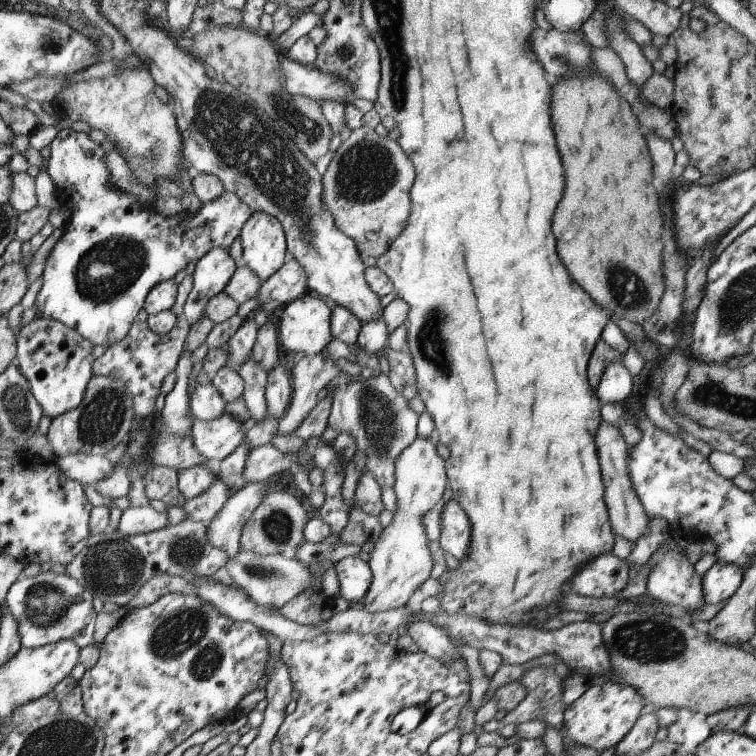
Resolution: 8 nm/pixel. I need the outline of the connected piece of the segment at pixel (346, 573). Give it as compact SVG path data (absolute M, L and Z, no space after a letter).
M356 555L344 557L333 567L339 581L339 596L348 601L350 606L358 606L372 580L368 565Z

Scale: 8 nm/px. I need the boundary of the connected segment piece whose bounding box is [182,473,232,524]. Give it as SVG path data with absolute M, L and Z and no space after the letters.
M215 473L214 480L207 491L193 499L185 499L182 506L183 512L189 520L205 524L211 522L213 516L230 498L231 492L232 490L226 486L224 481L218 479Z

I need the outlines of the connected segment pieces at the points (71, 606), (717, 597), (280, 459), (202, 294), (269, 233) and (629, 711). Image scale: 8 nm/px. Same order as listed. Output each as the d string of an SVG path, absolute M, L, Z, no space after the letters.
M49 570L13 582L5 593L3 605L17 622L21 647L41 648L62 639L71 639L81 648L94 644L92 635L96 614L92 608L93 596L69 573L59 575Z
M715 562L701 578L704 603L719 604L728 600L740 586L742 572L743 568Z
M269 443L250 450L242 472L245 484L267 481L282 471L294 470L300 463L297 454L276 450Z
M220 247L209 250L194 265L192 286L181 313L188 325L202 317L206 303L223 291L225 284L236 270L228 250Z
M253 212L238 238L246 268L261 282L278 272L288 258L282 227L267 214Z
M603 678L594 680L577 700L566 706L563 716L564 736L599 752L615 747L633 727L644 704L631 686L605 681Z

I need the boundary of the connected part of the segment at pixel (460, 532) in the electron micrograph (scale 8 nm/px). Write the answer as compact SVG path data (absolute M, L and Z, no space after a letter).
M451 500L442 509L440 523L441 532L437 540L442 552L449 553L455 560L461 561L466 558L469 549L469 521L459 504Z

